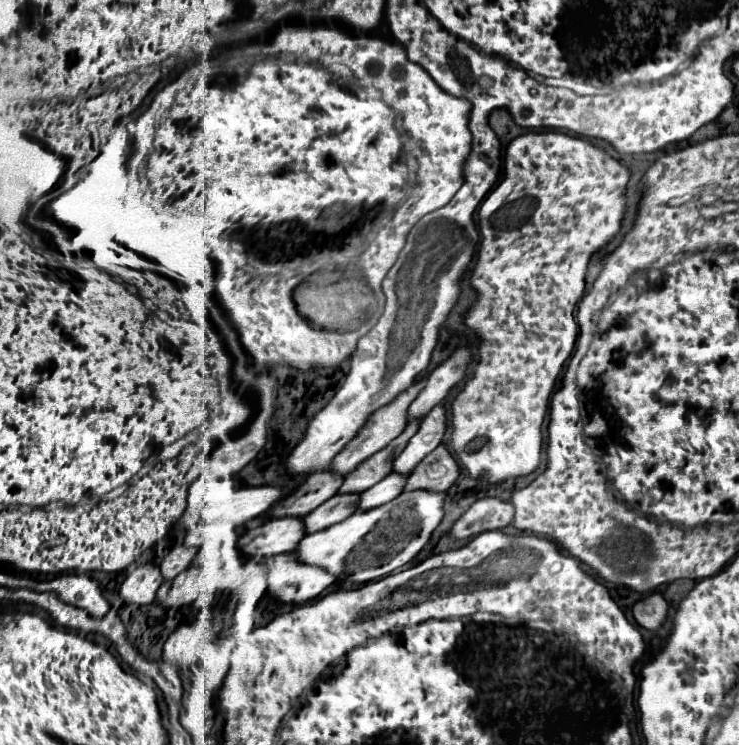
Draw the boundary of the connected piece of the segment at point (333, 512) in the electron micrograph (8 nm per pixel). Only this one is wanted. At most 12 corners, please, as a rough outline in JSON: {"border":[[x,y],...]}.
{"border":[[339,493],[307,517],[307,533],[347,519],[359,493]]}

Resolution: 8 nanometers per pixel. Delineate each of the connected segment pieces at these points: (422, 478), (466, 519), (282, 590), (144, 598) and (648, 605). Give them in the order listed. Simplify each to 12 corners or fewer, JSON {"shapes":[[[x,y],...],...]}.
{"shapes":[[[445,445],[431,451],[411,473],[405,491],[447,491],[461,465]],[[477,499],[449,531],[465,539],[503,529],[513,521],[513,503]],[[273,559],[267,591],[283,603],[315,599],[339,577],[299,561]],[[141,565],[121,585],[127,603],[147,605],[155,599],[163,573]],[[651,593],[633,607],[635,621],[649,631],[663,625],[669,603]]]}

